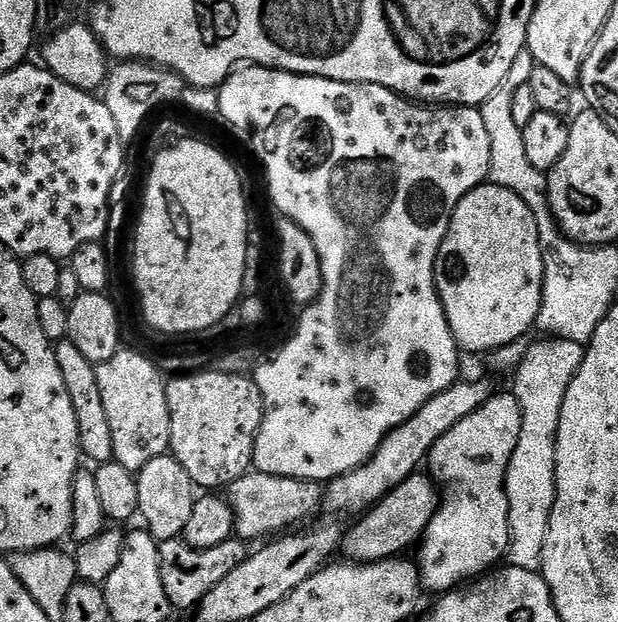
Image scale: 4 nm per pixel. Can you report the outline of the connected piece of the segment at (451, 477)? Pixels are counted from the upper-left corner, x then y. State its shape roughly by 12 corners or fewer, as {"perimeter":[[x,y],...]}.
{"perimeter":[[495,393],[430,451],[427,592],[507,558],[520,401]]}

